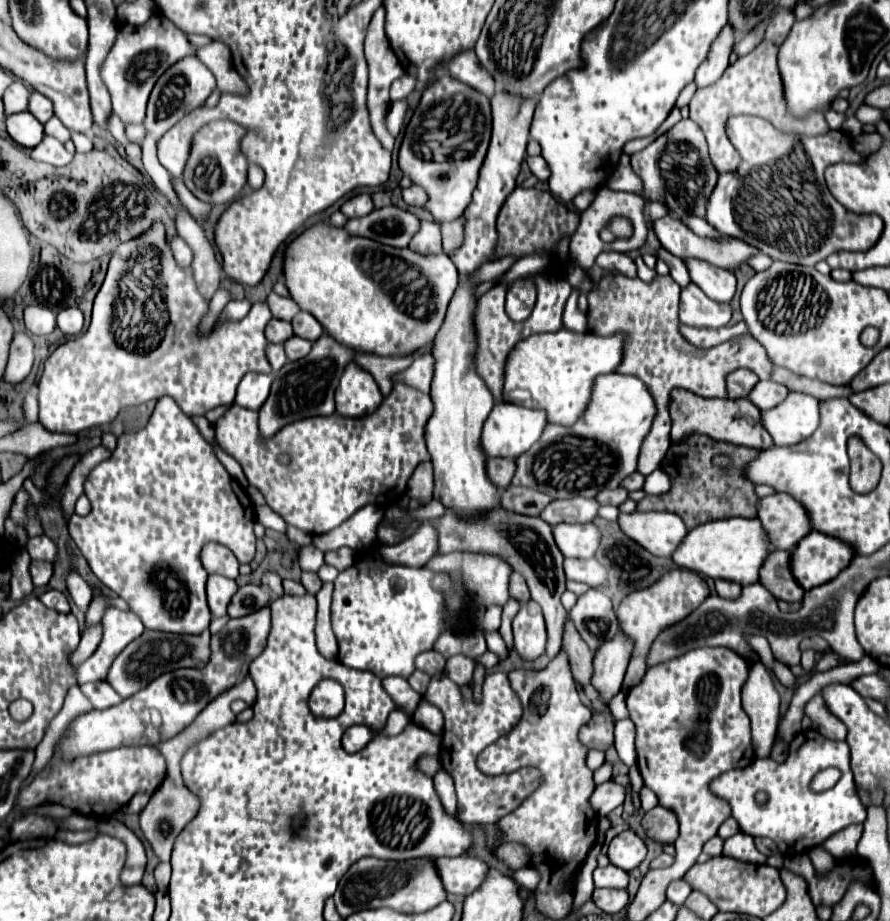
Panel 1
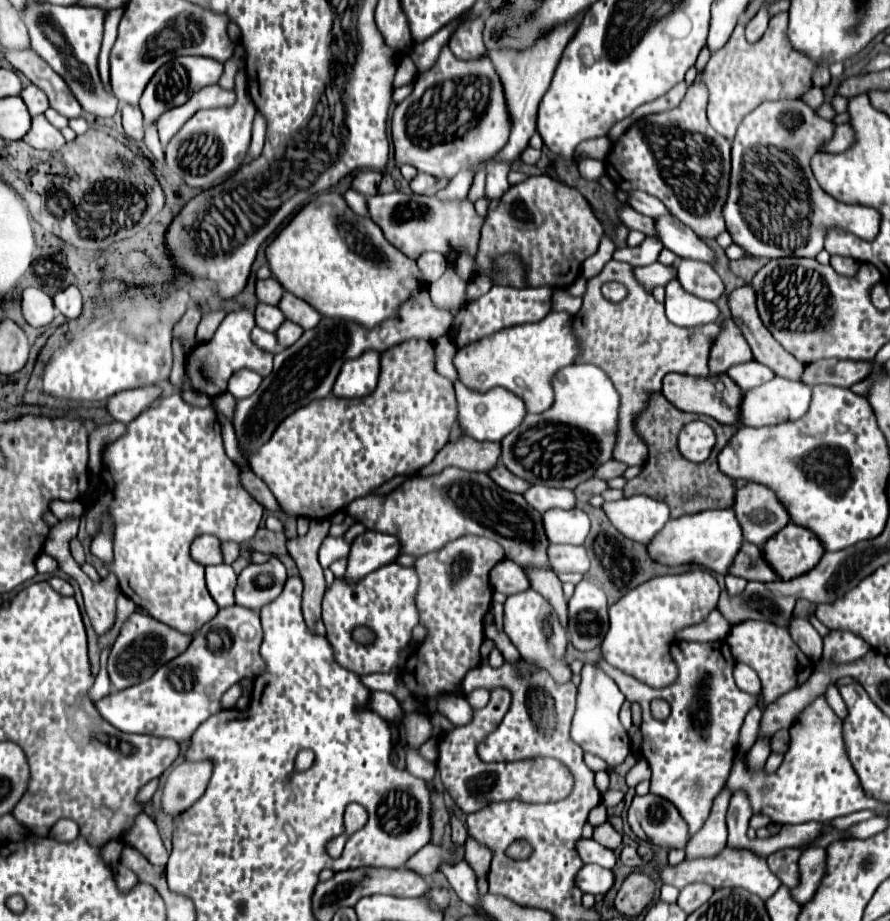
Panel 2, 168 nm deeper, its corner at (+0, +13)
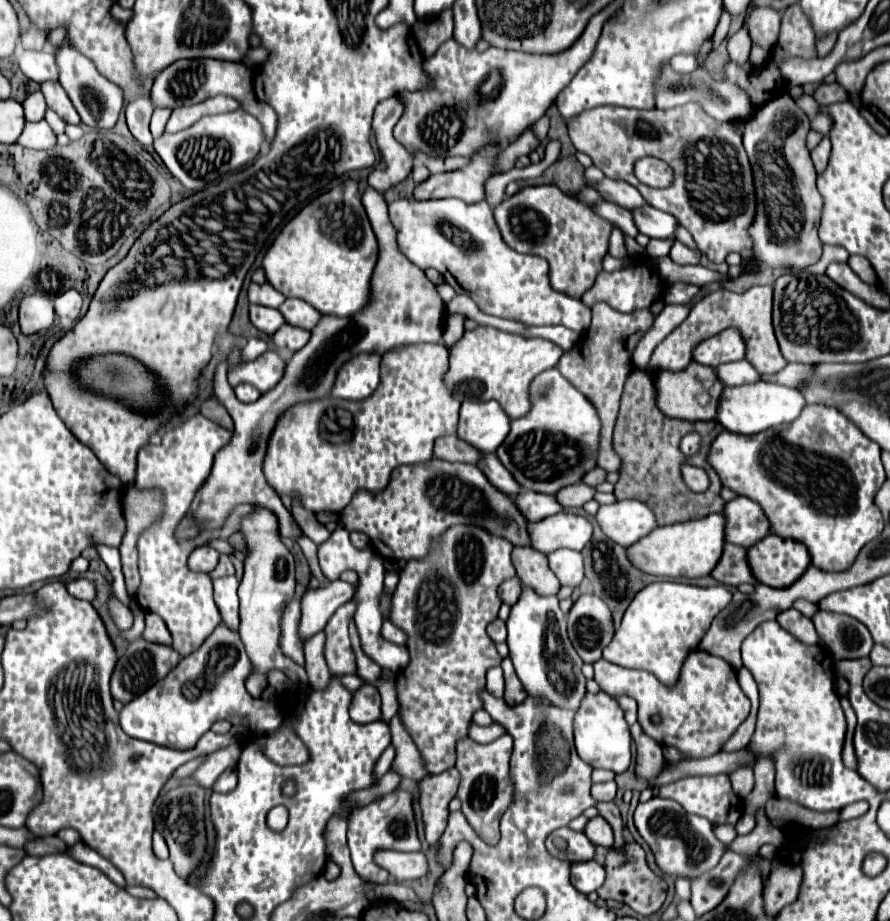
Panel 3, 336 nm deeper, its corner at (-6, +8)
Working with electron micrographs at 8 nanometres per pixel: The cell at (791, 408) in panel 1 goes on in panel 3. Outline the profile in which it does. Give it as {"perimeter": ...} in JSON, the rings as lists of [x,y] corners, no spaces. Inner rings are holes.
{"perimeter":[[[752,382],[734,388],[724,386],[716,412],[716,422],[720,422],[724,430],[734,434],[758,434],[762,430],[796,420],[796,416],[800,416],[804,406],[806,406],[804,396],[796,388],[788,388],[772,382]]]}

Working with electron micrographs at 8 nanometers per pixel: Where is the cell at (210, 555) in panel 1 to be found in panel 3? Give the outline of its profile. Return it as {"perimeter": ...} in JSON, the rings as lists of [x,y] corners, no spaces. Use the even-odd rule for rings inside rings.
{"perimeter":[[[200,546],[200,548],[194,548],[192,554],[188,556],[188,568],[192,572],[212,572],[218,564],[218,552],[214,548],[208,548],[208,546]]]}

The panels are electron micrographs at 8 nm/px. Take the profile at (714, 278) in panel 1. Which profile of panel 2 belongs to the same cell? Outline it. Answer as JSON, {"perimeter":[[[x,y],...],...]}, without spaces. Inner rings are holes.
{"perimeter":[[[658,219],[658,233],[660,241],[666,249],[676,253],[682,259],[696,259],[708,265],[716,265],[716,253],[684,223],[678,223],[678,219]]]}

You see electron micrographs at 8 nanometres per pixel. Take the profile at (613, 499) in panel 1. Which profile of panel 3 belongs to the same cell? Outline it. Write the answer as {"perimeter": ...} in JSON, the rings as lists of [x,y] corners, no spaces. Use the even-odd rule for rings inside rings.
{"perimeter":[[[578,482],[576,486],[572,484],[572,486],[568,486],[568,488],[562,488],[560,492],[554,494],[554,498],[560,500],[558,504],[562,504],[564,508],[580,508],[584,502],[592,500],[594,492],[596,492],[596,490],[594,490],[592,486],[586,486],[586,484],[582,484],[582,482]]]}

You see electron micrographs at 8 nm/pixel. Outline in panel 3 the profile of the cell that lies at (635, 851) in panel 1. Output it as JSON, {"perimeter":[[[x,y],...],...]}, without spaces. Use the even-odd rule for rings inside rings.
{"perimeter":[[[596,816],[592,820],[588,820],[588,824],[584,826],[584,834],[588,836],[588,840],[596,846],[604,846],[604,848],[610,848],[614,844],[614,834],[612,834],[612,826]]]}

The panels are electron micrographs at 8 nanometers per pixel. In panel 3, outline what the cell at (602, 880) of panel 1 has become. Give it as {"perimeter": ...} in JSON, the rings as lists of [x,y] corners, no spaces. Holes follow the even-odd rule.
{"perimeter":[[[558,828],[552,832],[546,838],[546,850],[552,856],[568,862],[594,858],[594,844],[582,832],[572,832],[570,828]]]}

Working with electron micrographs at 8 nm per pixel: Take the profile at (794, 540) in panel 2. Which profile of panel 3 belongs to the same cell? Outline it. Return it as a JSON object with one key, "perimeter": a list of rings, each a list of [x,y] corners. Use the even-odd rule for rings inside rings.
{"perimeter":[[[768,534],[748,548],[748,564],[760,584],[786,588],[810,566],[810,554],[800,542]]]}

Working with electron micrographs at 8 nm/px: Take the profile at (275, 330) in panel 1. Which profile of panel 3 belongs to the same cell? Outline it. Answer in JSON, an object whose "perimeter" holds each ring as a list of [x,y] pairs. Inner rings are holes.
{"perimeter":[[[250,304],[250,322],[264,334],[274,334],[282,324],[284,318],[278,310],[274,308],[264,308],[264,306],[254,306]]]}

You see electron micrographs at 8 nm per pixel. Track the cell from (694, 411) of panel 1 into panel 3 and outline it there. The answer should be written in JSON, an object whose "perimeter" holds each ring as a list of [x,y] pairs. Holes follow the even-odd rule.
{"perimeter":[[[690,362],[684,370],[678,372],[658,370],[654,372],[652,380],[656,388],[656,404],[666,416],[684,420],[714,420],[716,404],[724,386],[720,384],[720,380],[716,380],[716,372],[710,366]]]}

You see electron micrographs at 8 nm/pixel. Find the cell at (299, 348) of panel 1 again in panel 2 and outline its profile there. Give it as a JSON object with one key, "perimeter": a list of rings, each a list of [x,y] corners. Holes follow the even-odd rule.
{"perimeter":[[[284,321],[284,323],[282,323],[282,327],[276,331],[276,337],[278,337],[280,347],[282,347],[282,349],[286,349],[286,347],[294,345],[294,343],[302,337],[302,333],[304,333],[304,329],[302,329],[302,327],[298,327],[298,325],[296,325],[296,323],[292,323],[292,321]]]}

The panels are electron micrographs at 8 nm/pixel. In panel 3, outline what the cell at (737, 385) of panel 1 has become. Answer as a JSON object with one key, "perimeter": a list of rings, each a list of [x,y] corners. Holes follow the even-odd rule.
{"perimeter":[[[728,328],[720,334],[716,334],[714,338],[706,338],[700,344],[696,344],[696,348],[692,350],[692,358],[696,362],[712,366],[712,368],[716,368],[716,364],[742,360],[744,358],[744,340],[742,340],[740,332],[736,332],[734,328]]]}

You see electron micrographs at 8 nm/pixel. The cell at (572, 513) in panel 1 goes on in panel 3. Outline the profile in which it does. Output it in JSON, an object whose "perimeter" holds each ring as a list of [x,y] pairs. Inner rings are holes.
{"perimeter":[[[520,492],[516,498],[514,498],[516,506],[520,508],[520,512],[524,514],[524,518],[528,522],[538,522],[546,516],[552,516],[560,510],[564,510],[556,498],[552,496],[544,496],[540,492]]]}

